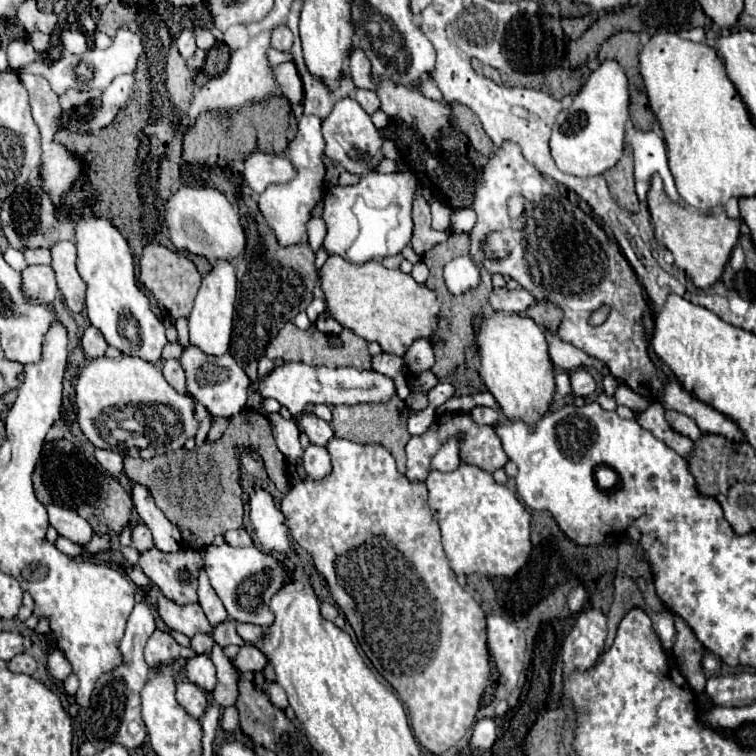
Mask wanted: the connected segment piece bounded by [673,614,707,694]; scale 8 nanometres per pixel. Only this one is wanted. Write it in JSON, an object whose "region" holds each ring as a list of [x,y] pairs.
{"region":[[[675,614],[675,628],[677,628],[677,638],[673,644],[673,656],[677,658],[677,666],[685,674],[689,686],[701,694],[705,690],[705,682],[707,682],[707,676],[701,666],[705,648],[697,640],[695,632],[677,614]]]}

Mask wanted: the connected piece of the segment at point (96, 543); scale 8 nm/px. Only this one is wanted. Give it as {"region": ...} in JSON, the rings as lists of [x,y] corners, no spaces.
{"region":[[[93,534],[89,542],[81,544],[81,548],[87,550],[87,552],[93,552],[93,554],[111,552],[111,536],[109,534],[103,534],[103,536],[101,534]]]}

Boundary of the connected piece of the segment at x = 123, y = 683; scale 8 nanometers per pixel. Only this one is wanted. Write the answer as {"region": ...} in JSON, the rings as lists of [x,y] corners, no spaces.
{"region":[[[145,602],[135,604],[131,616],[127,618],[125,636],[119,642],[119,650],[125,662],[119,668],[105,672],[97,680],[97,686],[91,696],[91,706],[87,708],[85,736],[97,748],[97,752],[107,748],[111,742],[117,742],[131,750],[131,748],[139,748],[145,740],[145,724],[141,720],[141,696],[139,694],[149,678],[149,666],[145,664],[143,648],[147,644],[147,638],[153,634],[153,630],[155,630],[153,610]]]}

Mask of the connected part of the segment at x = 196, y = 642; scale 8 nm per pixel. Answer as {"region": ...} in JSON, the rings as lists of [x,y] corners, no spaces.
{"region":[[[197,634],[195,638],[191,638],[191,648],[197,652],[197,654],[211,654],[211,650],[213,650],[213,646],[215,646],[215,642],[213,642],[213,638],[209,636],[209,634]]]}

